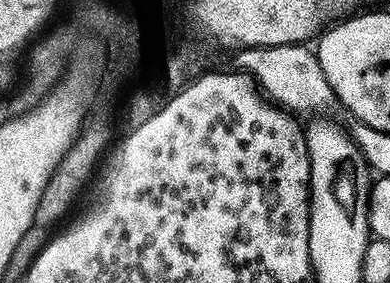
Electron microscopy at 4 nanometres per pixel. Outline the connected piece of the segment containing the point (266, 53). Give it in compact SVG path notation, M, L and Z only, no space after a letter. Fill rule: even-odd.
M307 44L271 45L265 49L241 49L235 54L241 70L247 71L257 86L275 104L293 114L308 113L311 109L320 109L334 101L334 94L326 75L320 66L320 60Z

